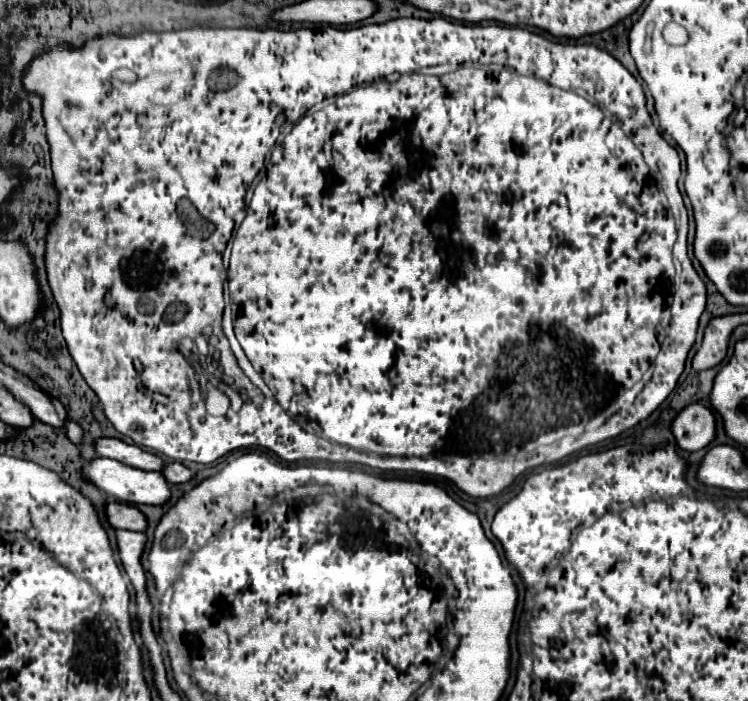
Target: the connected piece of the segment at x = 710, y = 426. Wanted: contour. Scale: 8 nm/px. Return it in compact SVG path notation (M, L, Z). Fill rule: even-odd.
M690 403L672 423L676 443L684 451L698 451L716 437L716 415L702 403Z

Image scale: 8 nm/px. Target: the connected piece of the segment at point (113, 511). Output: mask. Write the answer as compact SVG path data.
M108 503L106 507L108 521L114 529L126 529L126 531L140 531L144 533L148 527L148 519L136 505L126 503Z

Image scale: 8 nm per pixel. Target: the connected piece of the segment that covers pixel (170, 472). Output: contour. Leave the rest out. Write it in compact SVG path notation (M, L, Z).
M168 463L162 471L162 475L170 481L170 483L188 483L194 479L194 473L184 467L182 463Z

